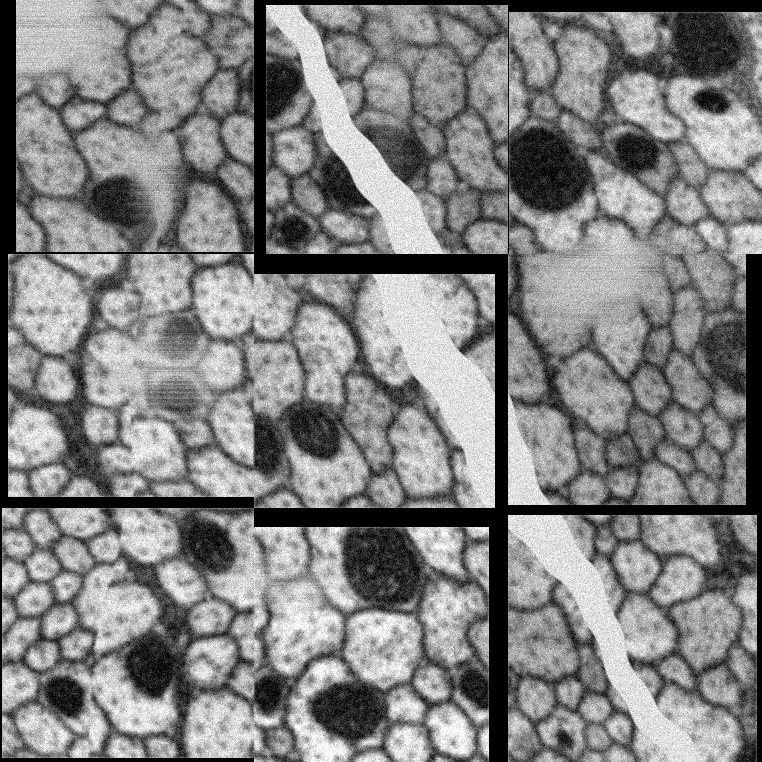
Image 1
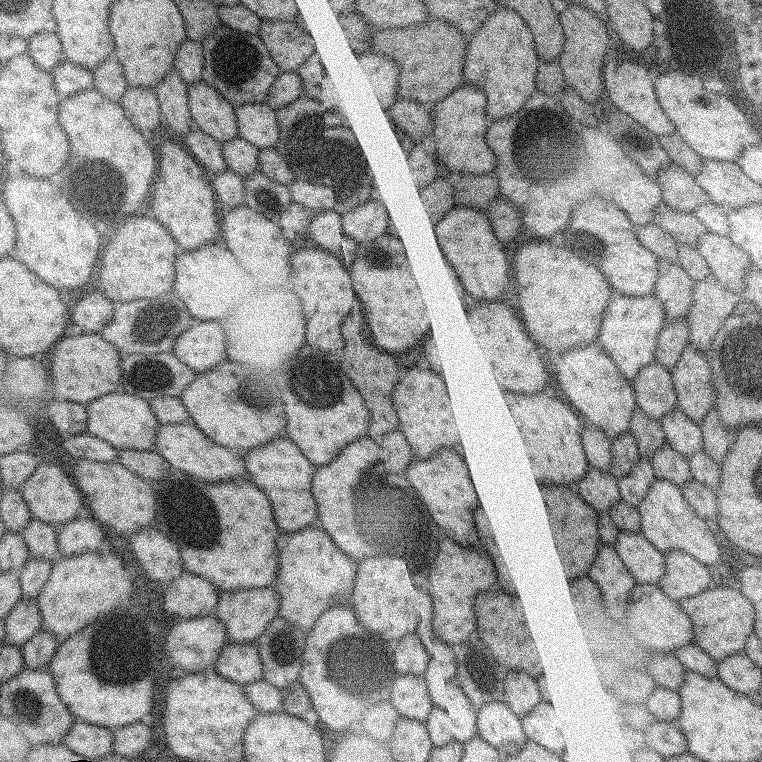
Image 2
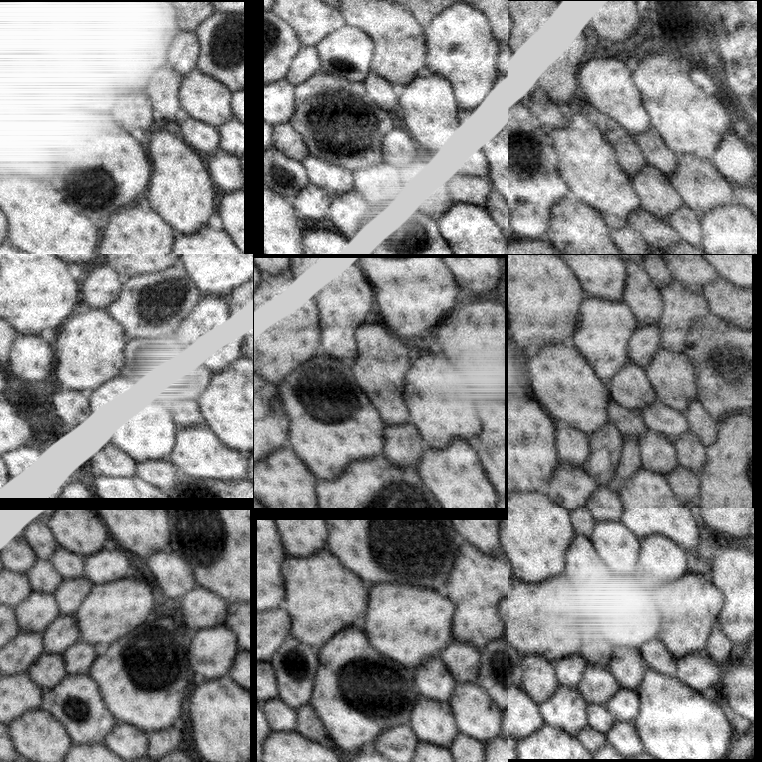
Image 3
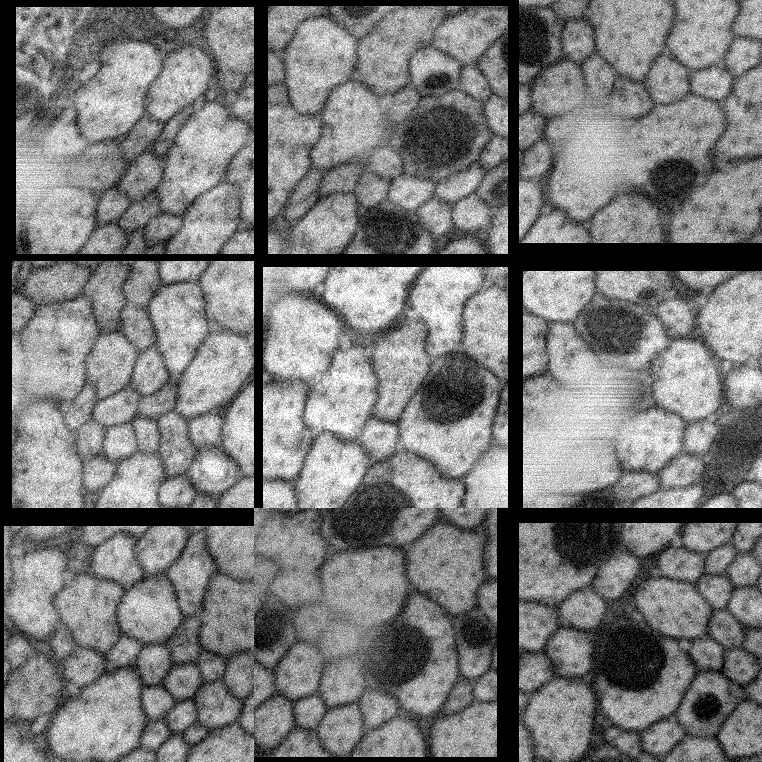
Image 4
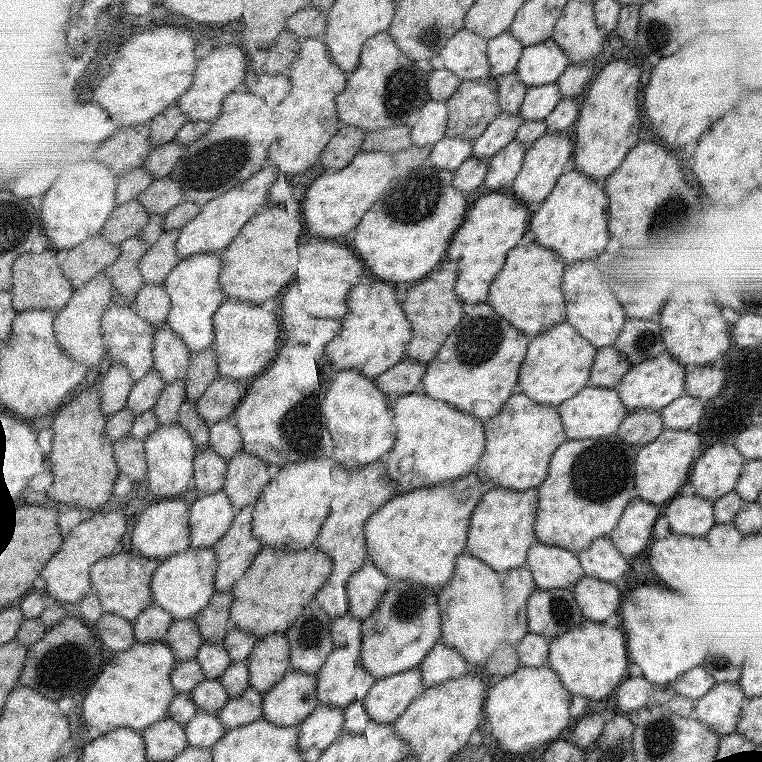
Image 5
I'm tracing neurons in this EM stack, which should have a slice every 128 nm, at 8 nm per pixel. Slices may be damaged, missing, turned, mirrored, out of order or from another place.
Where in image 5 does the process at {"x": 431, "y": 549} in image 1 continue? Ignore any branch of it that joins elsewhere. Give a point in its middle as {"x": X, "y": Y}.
{"x": 358, "y": 416}

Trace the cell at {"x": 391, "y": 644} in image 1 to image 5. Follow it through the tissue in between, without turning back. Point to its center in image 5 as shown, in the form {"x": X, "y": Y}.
{"x": 419, "y": 535}

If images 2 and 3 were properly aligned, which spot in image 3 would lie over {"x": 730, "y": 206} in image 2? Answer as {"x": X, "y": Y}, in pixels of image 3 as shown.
{"x": 714, "y": 218}

